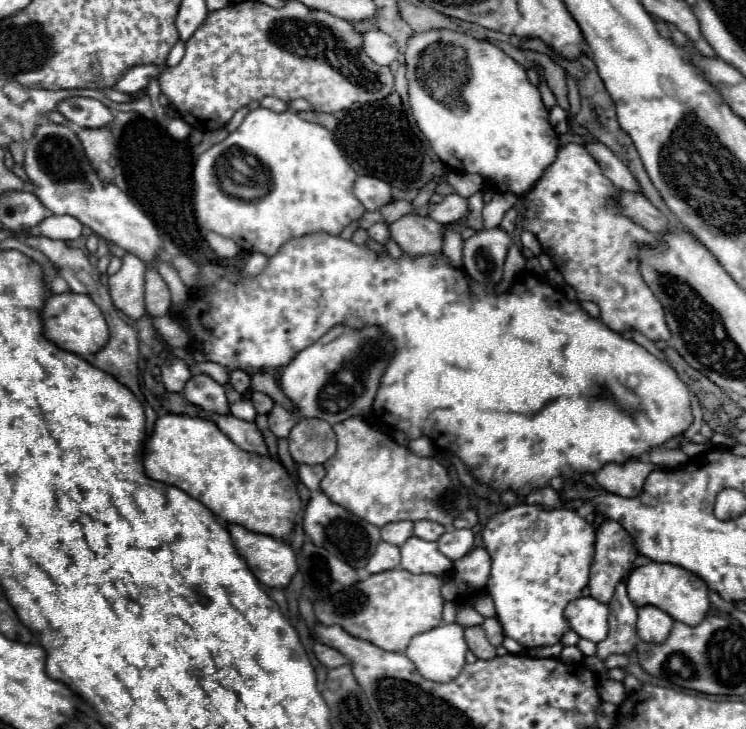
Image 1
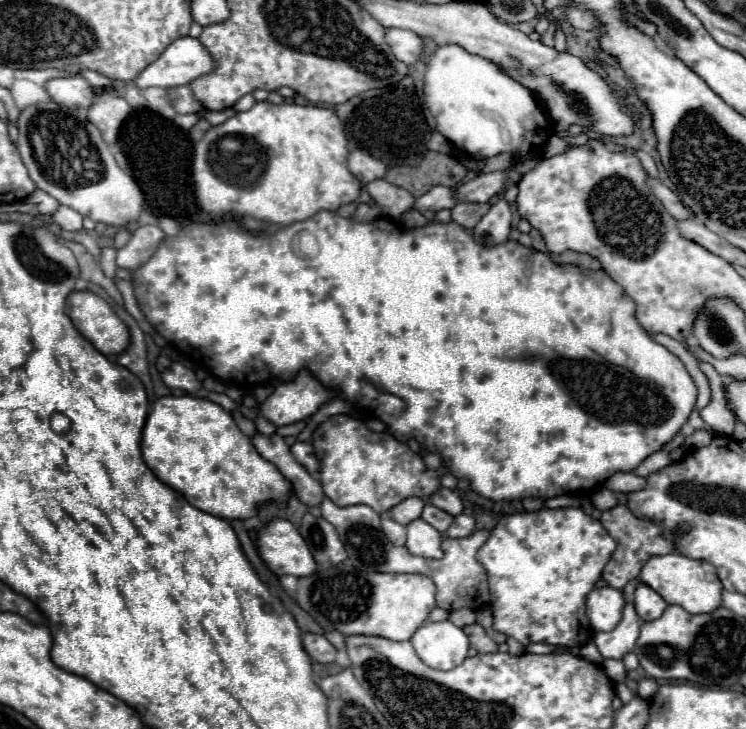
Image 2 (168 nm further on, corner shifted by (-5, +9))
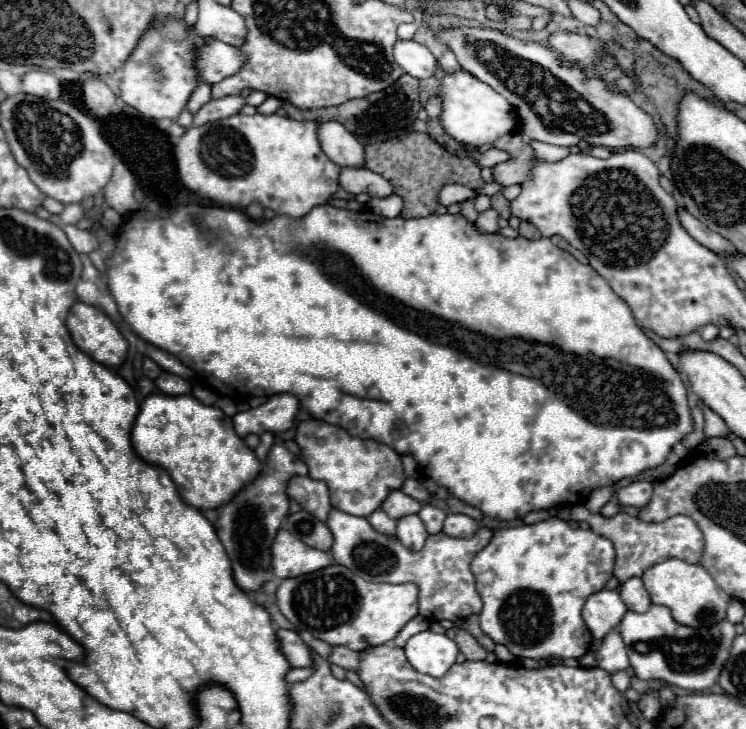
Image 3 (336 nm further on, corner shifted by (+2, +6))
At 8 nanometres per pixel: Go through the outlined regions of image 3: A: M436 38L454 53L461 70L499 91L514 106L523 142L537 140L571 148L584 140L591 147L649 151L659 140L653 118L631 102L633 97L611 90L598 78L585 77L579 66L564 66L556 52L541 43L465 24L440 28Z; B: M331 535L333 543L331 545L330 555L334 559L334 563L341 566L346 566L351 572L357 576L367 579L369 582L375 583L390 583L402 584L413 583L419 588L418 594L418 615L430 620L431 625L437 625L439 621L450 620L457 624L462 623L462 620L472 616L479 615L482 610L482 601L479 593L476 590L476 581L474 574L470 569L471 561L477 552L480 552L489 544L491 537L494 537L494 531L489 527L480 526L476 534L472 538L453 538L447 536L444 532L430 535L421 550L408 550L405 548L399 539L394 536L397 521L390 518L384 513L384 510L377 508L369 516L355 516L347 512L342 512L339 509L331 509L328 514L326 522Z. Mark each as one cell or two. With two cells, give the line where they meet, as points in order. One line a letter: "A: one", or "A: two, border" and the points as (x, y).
A: one
B: two, border (367, 517), (366, 519), (375, 529), (381, 533), (393, 536)

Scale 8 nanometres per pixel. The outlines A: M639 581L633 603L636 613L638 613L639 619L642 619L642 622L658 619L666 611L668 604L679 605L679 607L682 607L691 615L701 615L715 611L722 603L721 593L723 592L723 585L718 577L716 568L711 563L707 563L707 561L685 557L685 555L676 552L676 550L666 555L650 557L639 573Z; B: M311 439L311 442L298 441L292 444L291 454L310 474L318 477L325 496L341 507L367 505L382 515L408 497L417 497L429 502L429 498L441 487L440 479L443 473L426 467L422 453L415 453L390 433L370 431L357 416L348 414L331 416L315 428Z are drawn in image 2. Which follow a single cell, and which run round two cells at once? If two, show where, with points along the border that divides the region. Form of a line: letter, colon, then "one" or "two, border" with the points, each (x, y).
A: two, border (640, 582), (644, 582), (653, 588), (669, 603)
B: two, border (311, 441), (320, 465), (317, 475)

